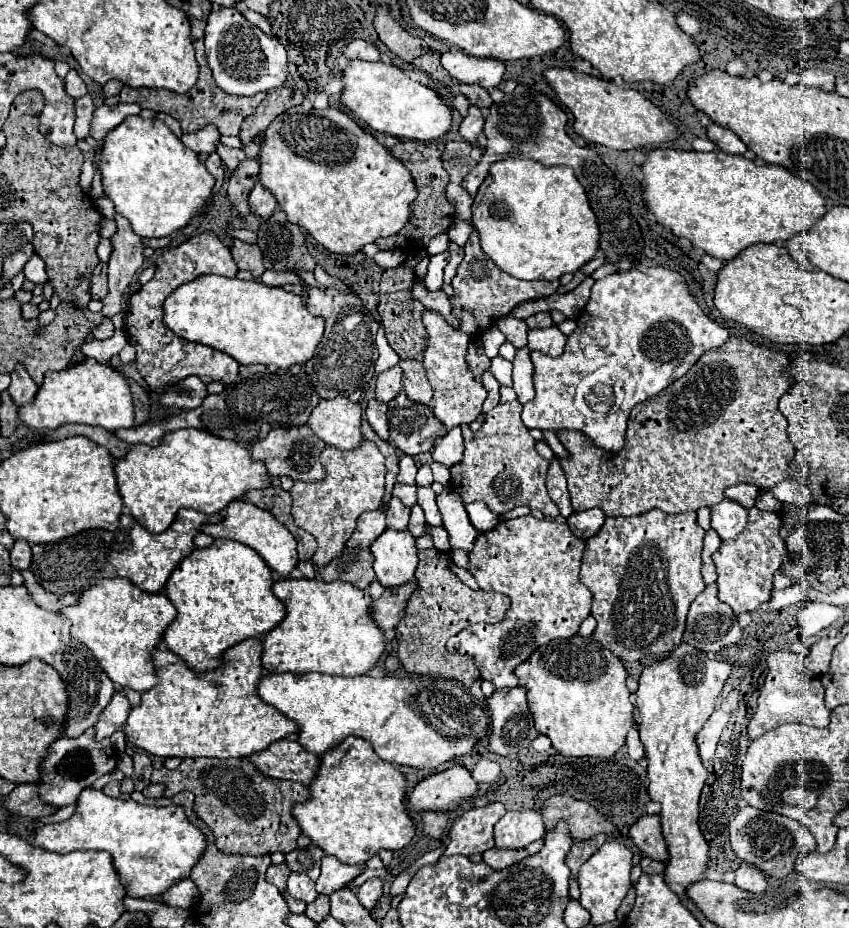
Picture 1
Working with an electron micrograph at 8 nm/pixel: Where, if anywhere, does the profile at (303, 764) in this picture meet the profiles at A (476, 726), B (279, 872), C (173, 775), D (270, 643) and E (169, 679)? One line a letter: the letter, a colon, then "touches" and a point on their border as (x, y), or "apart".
A: touches (304, 748)
B: apart
C: touches (273, 776)
D: apart
E: touches (269, 744)

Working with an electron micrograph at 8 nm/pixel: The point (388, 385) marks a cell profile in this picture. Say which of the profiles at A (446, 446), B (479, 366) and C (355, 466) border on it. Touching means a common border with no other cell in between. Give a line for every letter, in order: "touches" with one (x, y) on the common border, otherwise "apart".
A: apart
B: apart
C: apart

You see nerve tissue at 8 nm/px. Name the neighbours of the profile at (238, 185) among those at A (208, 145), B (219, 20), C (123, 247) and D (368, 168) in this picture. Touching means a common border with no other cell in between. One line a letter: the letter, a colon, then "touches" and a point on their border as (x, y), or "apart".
A: apart
B: apart
C: apart
D: touches (258, 169)

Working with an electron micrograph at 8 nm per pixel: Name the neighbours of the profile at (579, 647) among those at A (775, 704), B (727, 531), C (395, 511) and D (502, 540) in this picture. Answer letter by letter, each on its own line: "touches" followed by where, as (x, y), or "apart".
A: apart
B: apart
C: apart
D: touches (534, 650)

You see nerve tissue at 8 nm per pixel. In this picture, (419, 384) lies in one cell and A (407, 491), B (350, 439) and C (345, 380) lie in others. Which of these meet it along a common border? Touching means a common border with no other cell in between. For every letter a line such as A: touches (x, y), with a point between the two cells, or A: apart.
A: apart
B: apart
C: apart

